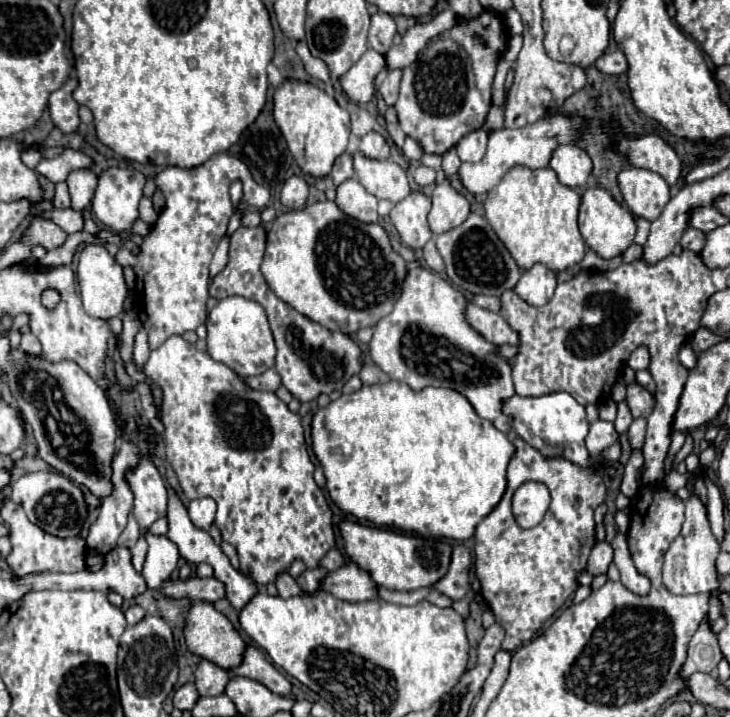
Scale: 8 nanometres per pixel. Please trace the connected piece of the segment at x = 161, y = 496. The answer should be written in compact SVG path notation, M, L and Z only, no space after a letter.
M142 454L136 472L126 474L130 488L134 492L134 516L140 524L140 530L148 530L150 524L162 516L166 516L166 482L162 478L160 468L148 454Z

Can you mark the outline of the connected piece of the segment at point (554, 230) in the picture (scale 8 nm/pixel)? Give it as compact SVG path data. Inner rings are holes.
M514 166L510 172L504 174L504 178L486 194L484 210L490 226L502 240L502 244L508 248L508 252L514 256L520 270L528 270L534 264L546 264L552 272L562 272L578 262L582 262L586 246L578 230L578 208L580 208L580 196L576 190L564 186L558 182L556 172L552 168L540 168L530 170L524 166Z

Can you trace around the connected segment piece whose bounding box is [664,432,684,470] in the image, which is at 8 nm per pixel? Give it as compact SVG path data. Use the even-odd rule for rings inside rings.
M674 432L674 434L672 434L670 450L668 450L668 456L666 456L666 462L664 462L664 470L670 470L670 468L672 468L674 456L676 456L676 452L682 448L682 444L684 444L684 434L682 434L682 432Z

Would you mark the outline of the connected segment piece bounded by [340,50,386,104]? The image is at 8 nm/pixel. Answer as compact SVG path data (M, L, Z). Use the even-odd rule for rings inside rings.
M366 50L362 58L340 78L346 96L358 104L368 104L374 96L374 78L386 66L386 60L376 50Z

